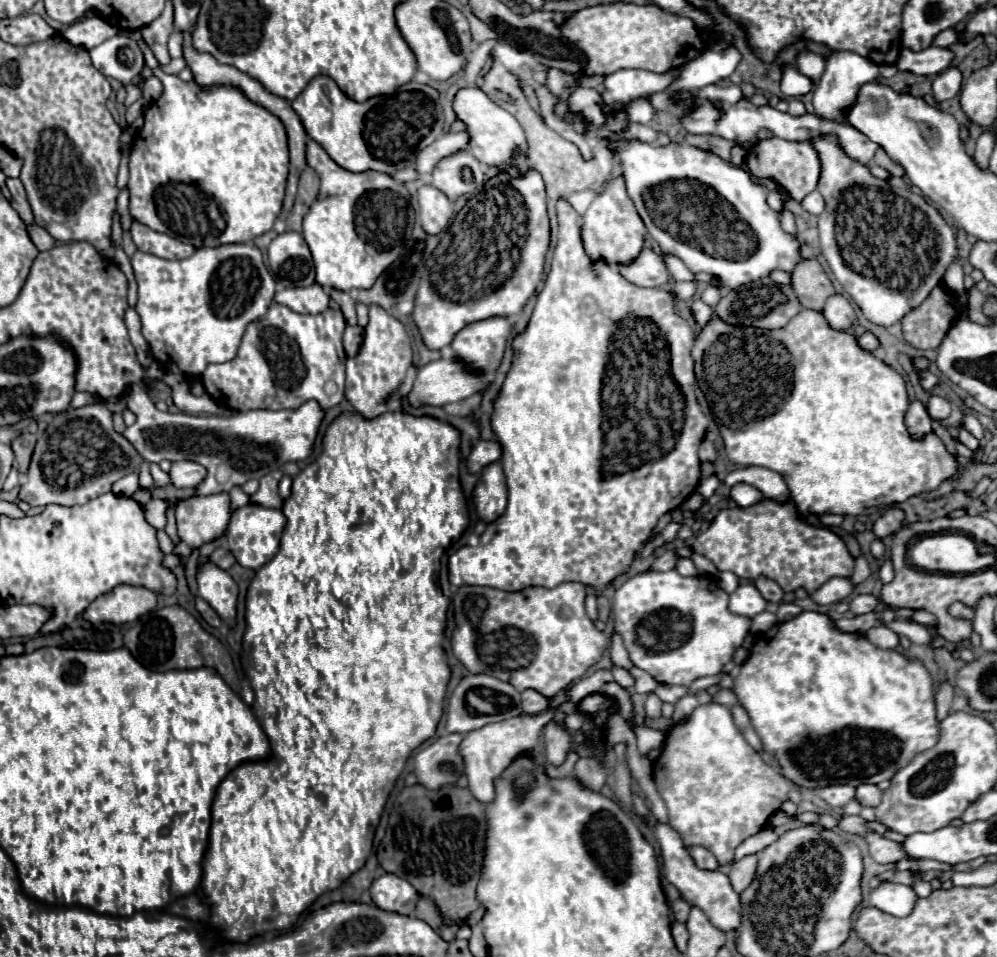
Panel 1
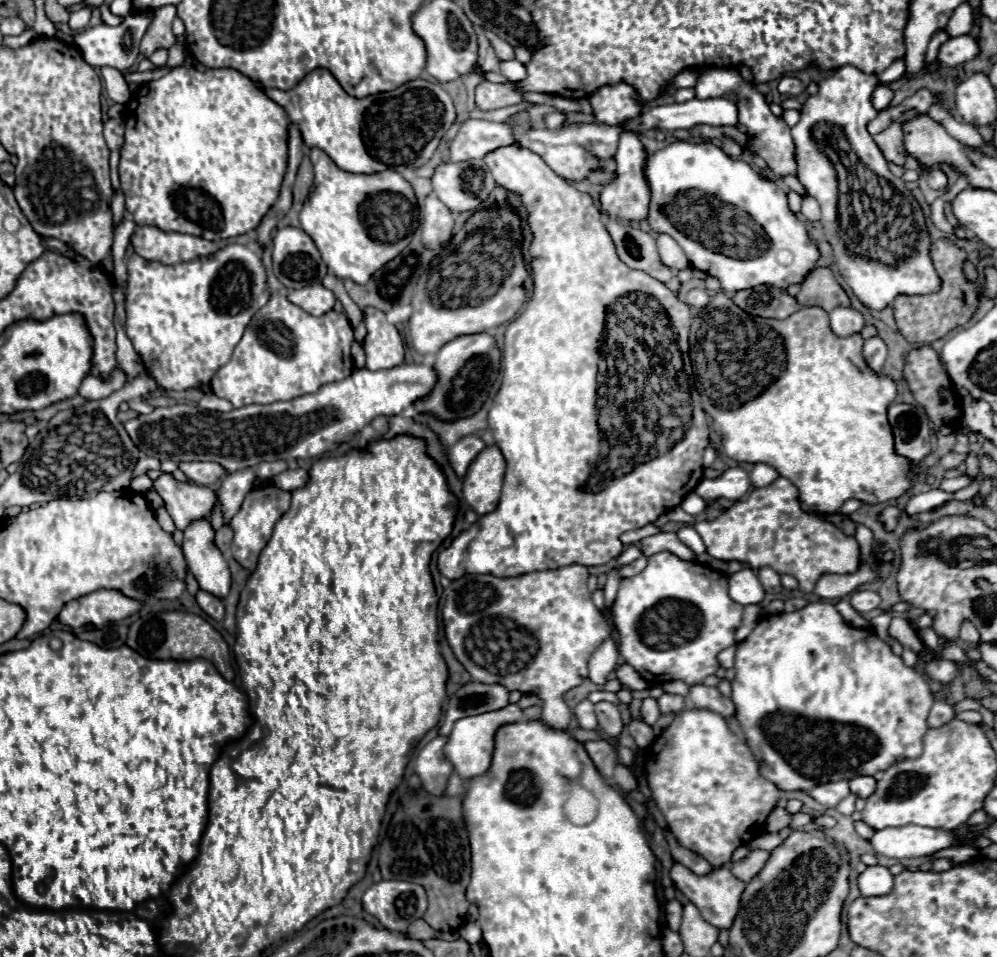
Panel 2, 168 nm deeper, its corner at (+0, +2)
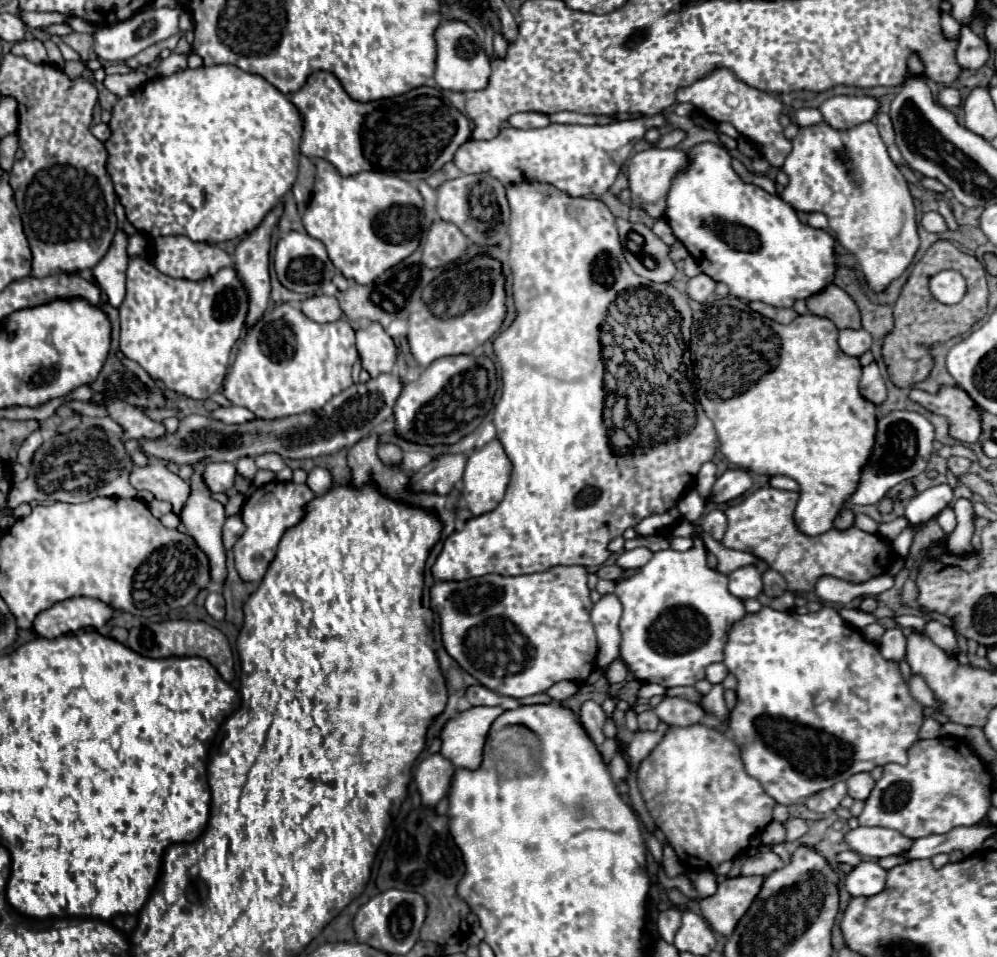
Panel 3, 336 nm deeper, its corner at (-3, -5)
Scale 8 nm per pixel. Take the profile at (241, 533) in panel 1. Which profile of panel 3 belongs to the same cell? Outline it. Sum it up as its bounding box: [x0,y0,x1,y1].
[235,482,315,582]

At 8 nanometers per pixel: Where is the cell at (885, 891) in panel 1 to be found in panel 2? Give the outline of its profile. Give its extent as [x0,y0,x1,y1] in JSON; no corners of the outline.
[858,867,894,897]

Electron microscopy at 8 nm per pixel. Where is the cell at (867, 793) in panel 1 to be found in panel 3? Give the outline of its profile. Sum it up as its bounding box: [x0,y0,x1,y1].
[847,772,875,800]

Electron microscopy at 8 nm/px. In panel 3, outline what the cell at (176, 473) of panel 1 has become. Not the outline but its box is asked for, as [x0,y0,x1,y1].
[203,462,237,492]

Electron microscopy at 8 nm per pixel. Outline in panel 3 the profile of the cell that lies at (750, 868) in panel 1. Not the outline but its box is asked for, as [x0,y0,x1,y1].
[741,850,785,876]

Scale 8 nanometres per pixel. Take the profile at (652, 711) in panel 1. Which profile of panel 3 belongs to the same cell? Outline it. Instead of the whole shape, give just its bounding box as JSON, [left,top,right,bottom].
[637,710,659,730]

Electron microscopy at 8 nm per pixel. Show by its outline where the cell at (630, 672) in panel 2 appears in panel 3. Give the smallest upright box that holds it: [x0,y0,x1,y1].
[605,660,627,684]

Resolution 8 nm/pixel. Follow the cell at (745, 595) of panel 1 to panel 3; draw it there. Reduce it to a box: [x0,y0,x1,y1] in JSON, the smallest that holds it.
[729,566,763,600]

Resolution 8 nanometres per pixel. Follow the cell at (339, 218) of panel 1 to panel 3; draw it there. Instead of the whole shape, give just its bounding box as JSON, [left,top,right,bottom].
[303,158,423,284]

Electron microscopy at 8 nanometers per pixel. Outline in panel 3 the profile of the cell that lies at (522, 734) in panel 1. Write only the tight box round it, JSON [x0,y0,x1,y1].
[439,706,503,770]

